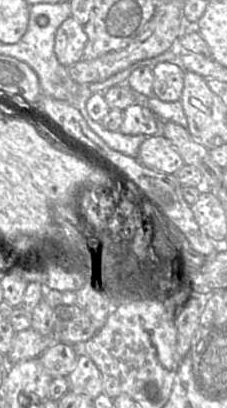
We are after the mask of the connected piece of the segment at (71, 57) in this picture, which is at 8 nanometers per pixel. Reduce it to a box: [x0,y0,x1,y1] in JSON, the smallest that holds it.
[54,16,86,67]

